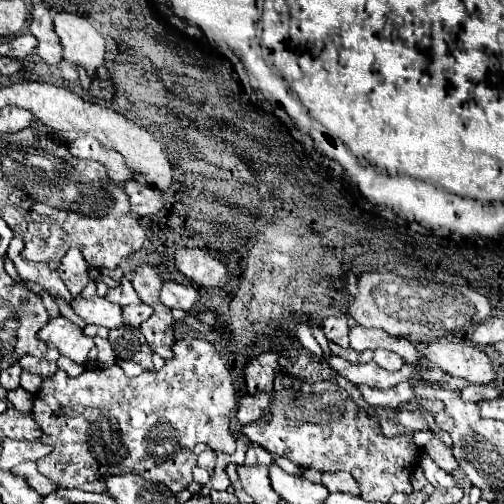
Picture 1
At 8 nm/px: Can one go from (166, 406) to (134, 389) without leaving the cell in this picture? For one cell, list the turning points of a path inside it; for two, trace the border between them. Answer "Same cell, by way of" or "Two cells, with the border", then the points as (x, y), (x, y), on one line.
Same cell, by way of (151, 391)

